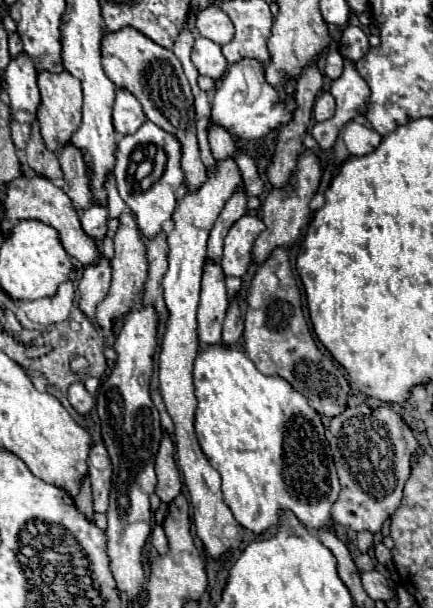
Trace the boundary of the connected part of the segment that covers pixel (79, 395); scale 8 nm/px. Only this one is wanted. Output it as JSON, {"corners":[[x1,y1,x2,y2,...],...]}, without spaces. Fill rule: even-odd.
{"corners":[[74,383,74,385,68,389,68,399,70,399,70,405,72,405,80,415,86,415,86,413,94,407,94,397,86,391,84,383]]}

